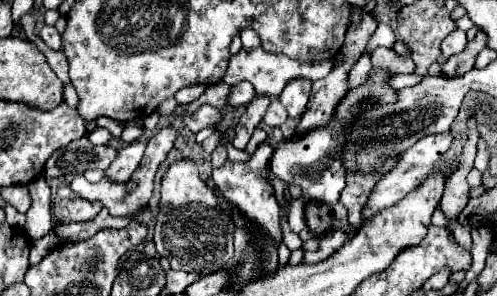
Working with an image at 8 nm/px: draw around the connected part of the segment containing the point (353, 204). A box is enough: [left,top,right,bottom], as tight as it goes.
[339,159,397,227]

